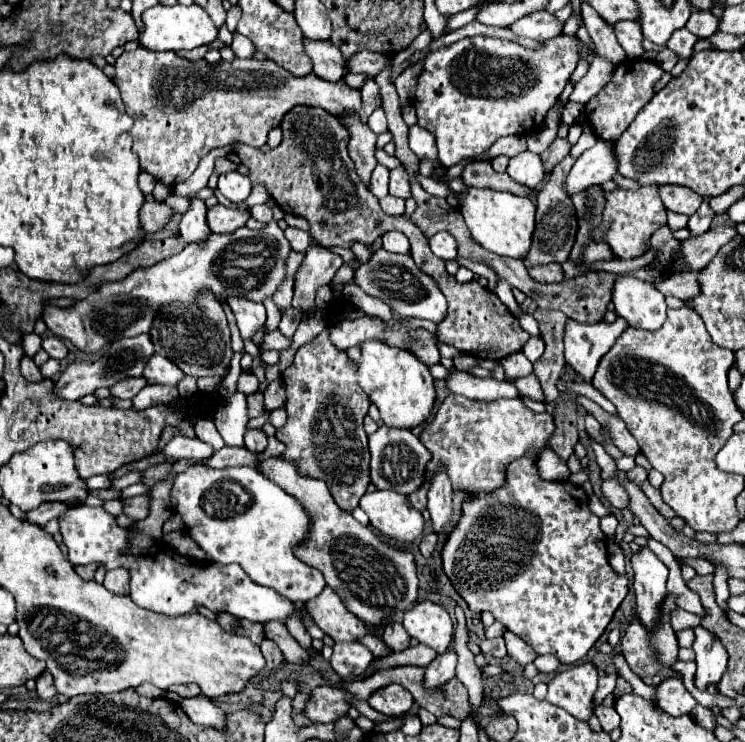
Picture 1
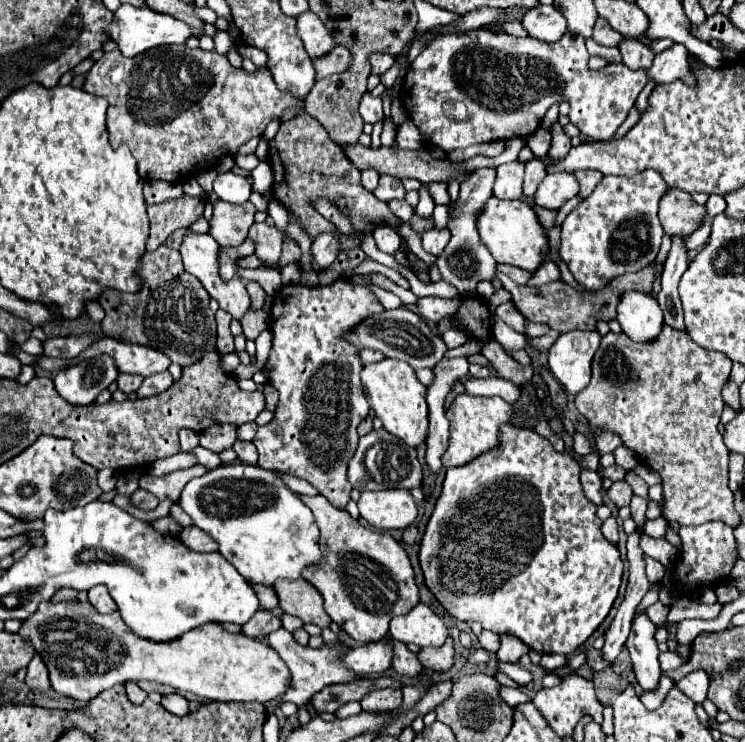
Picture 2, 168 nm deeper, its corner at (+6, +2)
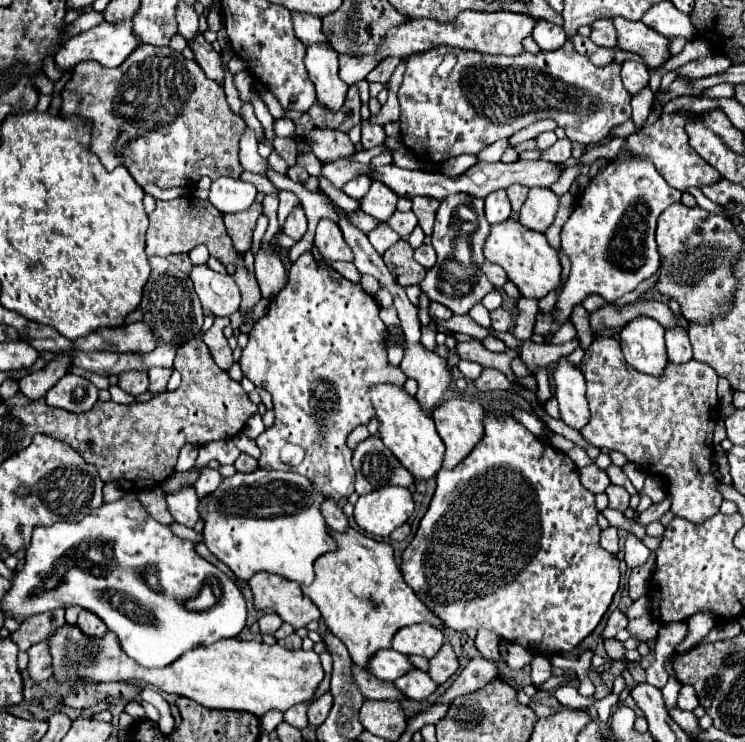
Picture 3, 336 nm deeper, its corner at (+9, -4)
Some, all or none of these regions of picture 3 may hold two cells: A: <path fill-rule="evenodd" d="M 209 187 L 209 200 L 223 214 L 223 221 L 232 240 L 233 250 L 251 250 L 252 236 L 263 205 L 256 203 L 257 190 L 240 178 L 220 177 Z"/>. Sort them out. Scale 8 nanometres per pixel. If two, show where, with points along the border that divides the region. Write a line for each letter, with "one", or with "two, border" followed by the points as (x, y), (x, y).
A: two, border (254, 203), (243, 210), (223, 214)

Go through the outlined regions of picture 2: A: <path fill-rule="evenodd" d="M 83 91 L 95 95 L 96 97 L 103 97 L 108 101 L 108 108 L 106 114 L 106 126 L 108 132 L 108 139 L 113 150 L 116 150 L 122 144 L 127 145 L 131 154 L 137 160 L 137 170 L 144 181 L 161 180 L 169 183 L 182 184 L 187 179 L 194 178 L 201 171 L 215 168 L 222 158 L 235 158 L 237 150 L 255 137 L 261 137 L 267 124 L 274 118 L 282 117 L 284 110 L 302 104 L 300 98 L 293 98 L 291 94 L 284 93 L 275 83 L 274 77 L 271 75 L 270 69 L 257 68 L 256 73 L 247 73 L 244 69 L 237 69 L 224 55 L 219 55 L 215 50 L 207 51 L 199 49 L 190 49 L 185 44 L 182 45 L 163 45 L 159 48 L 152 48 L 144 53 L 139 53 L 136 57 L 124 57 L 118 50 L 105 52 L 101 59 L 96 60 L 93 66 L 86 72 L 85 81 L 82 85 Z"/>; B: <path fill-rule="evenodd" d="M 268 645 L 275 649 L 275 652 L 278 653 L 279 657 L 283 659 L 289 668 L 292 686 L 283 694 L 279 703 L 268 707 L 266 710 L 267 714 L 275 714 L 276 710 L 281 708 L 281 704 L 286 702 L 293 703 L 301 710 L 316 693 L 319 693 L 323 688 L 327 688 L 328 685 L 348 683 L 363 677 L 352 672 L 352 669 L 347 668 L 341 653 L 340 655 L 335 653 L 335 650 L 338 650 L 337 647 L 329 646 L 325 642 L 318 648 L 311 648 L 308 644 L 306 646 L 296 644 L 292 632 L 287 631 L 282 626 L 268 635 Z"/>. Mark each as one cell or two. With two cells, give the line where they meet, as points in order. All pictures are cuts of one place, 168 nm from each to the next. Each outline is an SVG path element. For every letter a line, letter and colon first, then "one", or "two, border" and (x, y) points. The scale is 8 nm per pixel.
A: one
B: one

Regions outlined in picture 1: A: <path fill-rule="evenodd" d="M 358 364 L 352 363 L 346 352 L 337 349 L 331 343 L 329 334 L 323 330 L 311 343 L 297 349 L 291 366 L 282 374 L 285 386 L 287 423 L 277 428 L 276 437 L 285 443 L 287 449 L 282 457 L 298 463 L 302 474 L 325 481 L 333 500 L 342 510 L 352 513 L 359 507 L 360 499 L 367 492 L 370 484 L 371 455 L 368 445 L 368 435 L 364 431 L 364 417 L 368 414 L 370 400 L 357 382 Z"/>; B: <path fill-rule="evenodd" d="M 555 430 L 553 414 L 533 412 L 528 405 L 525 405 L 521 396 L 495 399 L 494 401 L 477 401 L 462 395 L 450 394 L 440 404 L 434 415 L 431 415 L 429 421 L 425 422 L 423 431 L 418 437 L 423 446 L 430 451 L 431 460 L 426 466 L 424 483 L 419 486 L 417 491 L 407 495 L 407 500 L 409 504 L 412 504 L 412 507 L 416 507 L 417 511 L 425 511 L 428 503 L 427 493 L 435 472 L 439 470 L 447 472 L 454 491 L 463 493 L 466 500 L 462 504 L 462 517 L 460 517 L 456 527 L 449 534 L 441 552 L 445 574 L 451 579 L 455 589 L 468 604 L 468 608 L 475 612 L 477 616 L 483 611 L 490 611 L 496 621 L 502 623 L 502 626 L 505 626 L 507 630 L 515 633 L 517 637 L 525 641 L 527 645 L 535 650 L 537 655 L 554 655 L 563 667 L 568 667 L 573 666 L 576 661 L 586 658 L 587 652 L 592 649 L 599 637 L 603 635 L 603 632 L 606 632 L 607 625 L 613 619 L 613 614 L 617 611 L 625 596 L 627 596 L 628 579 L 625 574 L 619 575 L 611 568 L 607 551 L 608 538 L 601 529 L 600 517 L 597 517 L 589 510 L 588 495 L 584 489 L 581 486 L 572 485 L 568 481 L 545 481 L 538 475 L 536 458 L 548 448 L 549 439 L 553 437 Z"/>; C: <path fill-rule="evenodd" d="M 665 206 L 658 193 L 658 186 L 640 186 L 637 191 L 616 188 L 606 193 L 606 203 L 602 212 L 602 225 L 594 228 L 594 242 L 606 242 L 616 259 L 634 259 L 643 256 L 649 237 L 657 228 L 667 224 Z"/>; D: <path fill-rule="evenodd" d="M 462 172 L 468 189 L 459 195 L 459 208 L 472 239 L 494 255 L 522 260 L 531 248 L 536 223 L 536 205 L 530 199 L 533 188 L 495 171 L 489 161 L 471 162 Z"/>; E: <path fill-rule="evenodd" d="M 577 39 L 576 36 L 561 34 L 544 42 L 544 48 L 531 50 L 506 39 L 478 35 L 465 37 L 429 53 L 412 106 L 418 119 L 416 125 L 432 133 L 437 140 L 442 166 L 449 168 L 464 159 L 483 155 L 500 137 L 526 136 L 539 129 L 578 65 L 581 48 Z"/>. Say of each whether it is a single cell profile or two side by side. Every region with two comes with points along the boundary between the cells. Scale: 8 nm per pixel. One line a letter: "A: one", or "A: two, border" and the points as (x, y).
A: one
B: two, border (535, 458), (530, 454), (516, 458), (506, 468), (506, 479), (500, 488), (466, 499)
C: one
D: two, border (468, 187), (488, 187), (529, 197)
E: one

